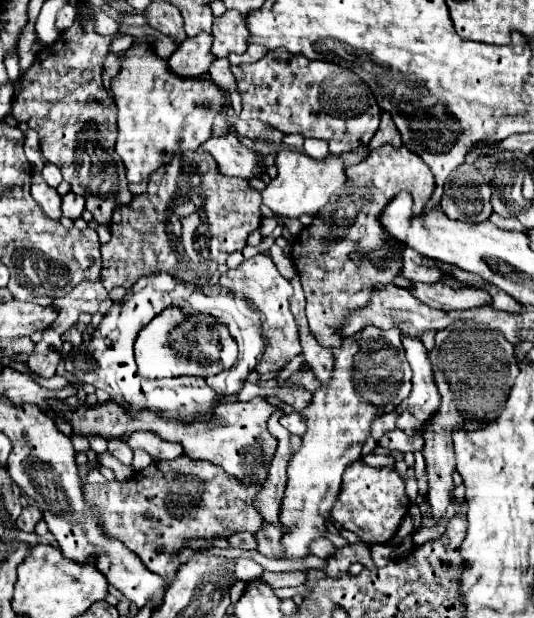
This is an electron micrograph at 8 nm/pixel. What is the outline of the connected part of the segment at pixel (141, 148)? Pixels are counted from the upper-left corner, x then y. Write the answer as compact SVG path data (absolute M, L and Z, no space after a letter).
M137 39L133 43L133 47L127 51L127 55L125 55L125 59L121 59L121 63L123 63L123 67L121 67L119 75L111 81L111 87L115 93L115 103L119 109L119 115L117 115L119 137L115 143L115 151L119 153L123 165L125 165L127 181L141 183L141 181L149 179L149 175L153 171L157 171L161 165L169 163L171 157L181 147L187 145L189 149L197 149L205 141L205 137L211 135L211 125L217 115L217 105L213 105L213 101L217 99L217 103L223 107L227 103L227 93L221 91L217 85L213 85L207 79L175 77L167 69L167 63L163 59L159 59L157 55L153 55L153 51L149 49L149 45L143 39Z

